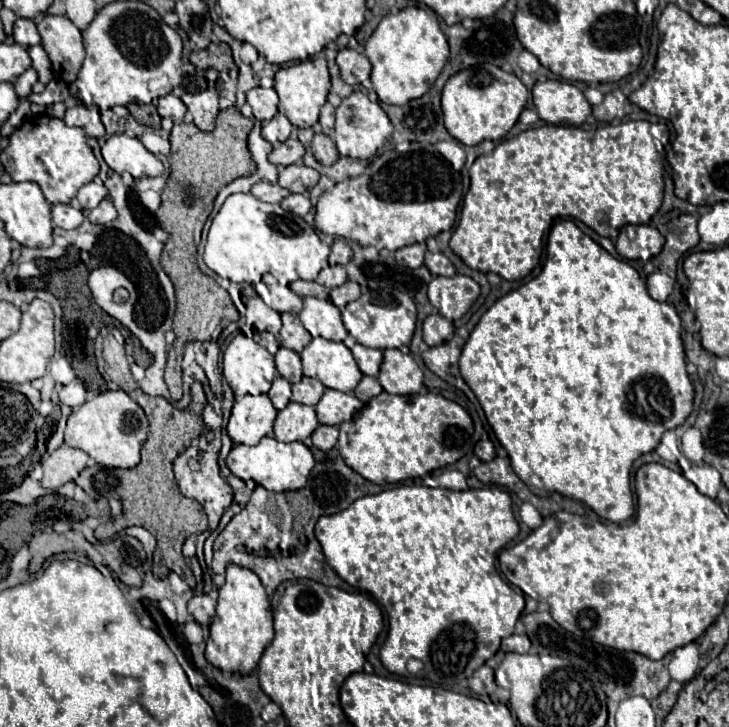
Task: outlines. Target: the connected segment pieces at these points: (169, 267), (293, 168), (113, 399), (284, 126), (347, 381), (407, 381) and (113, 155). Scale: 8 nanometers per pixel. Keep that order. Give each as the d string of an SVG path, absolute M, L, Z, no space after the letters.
M236 108L222 110L212 132L202 132L194 124L176 122L170 134L172 150L168 154L172 172L166 182L162 204L156 210L156 218L162 230L170 234L164 252L161 254L161 266L170 276L176 290L176 314L174 314L174 334L182 342L211 341L219 337L223 326L239 319L239 313L229 293L216 284L214 278L200 272L196 264L196 244L192 240L196 218L210 206L226 184L240 176L250 176L256 170L252 156L248 152L248 134L252 130L252 120L244 118Z
M290 164L290 166L280 168L278 184L290 192L306 194L316 186L318 178L320 174L314 168L308 168L304 164Z
M108 390L78 406L66 426L66 444L84 450L92 460L108 468L134 468L140 462L140 448L146 440L148 420L144 410L124 392Z
M276 114L272 120L262 124L262 136L270 142L270 144L278 144L284 142L292 132L292 124L284 114Z
M314 338L302 352L304 376L318 378L326 388L352 392L362 378L352 352L342 342Z
M384 350L378 380L390 394L416 394L422 388L422 370L410 354L400 350Z
M112 134L102 144L102 156L106 164L122 174L130 172L134 178L142 176L160 176L164 172L162 162L144 148L138 138L130 138L126 134Z

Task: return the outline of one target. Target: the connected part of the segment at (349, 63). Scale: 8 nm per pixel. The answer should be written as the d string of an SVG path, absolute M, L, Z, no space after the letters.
M344 48L336 56L336 64L340 66L340 76L346 84L370 86L370 68L372 66L364 54L360 54L352 48Z

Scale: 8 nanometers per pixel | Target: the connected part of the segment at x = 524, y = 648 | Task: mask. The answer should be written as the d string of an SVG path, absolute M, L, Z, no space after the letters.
M512 634L508 638L502 640L502 650L504 652L518 652L518 654L526 654L530 650L530 640L526 634L518 636L518 634Z

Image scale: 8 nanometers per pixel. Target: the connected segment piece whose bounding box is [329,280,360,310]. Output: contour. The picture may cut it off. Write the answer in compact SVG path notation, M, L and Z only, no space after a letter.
M346 282L346 284L342 284L342 286L338 286L338 288L334 288L332 292L330 292L330 300L342 310L348 302L352 302L352 300L356 300L356 298L360 298L360 286L356 284L356 282Z

